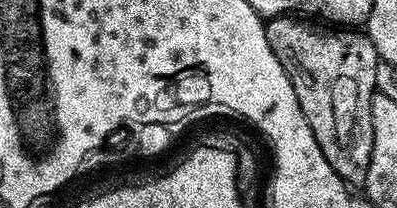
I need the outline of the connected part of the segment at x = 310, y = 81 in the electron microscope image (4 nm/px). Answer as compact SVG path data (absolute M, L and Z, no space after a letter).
M298 16L272 18L266 22L268 44L276 52L276 60L286 70L292 80L292 88L300 100L304 120L316 136L316 144L324 152L324 160L332 164L334 171L351 187L361 187L368 176L368 164L372 160L372 100L376 93L376 68L379 64L378 53L369 34L354 28L326 28L309 26L309 21Z

